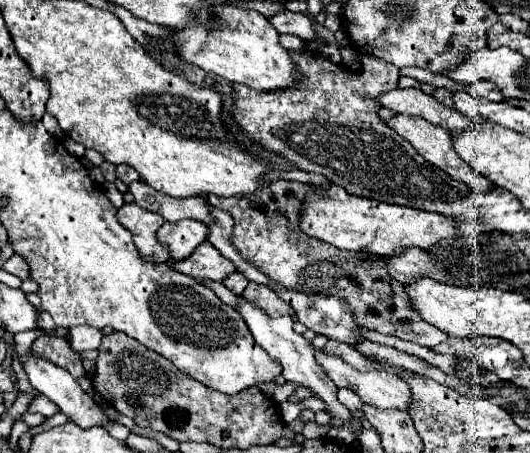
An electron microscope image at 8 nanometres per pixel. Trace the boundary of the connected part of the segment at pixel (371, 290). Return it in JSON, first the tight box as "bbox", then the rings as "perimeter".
{"bbox":[207,180,447,348],"perimeter":[[[277,180],[263,184],[253,194],[243,194],[241,198],[219,198],[209,194],[207,200],[211,206],[233,216],[233,248],[283,288],[301,290],[305,294],[337,296],[347,302],[355,322],[367,330],[391,334],[427,348],[445,342],[447,334],[435,330],[435,326],[431,328],[427,322],[415,316],[415,310],[411,310],[411,304],[407,304],[403,284],[391,280],[387,274],[387,258],[339,250],[327,242],[319,242],[317,238],[307,238],[307,234],[299,230],[299,208],[305,194],[311,190],[313,188],[309,184]]]}

